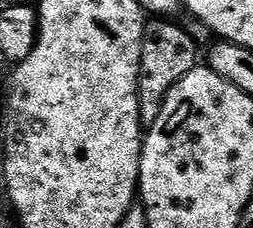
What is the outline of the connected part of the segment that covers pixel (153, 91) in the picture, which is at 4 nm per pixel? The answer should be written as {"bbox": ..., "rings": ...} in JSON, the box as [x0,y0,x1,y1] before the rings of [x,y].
{"bbox":[139,17,200,128],"rings":[[[155,17],[144,26],[139,70],[139,119],[144,128],[154,125],[169,89],[173,89],[181,77],[188,75],[200,59],[200,48],[178,22]]]}

